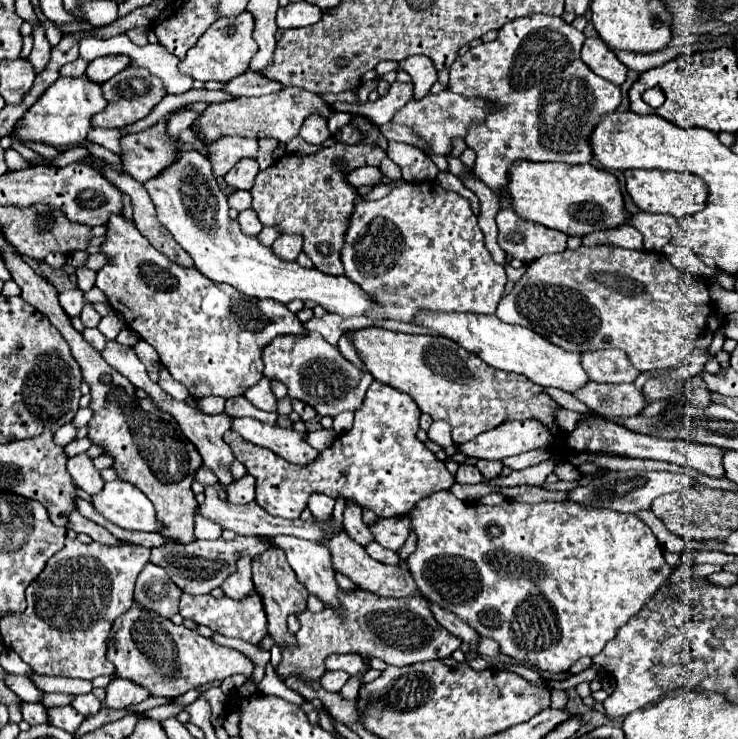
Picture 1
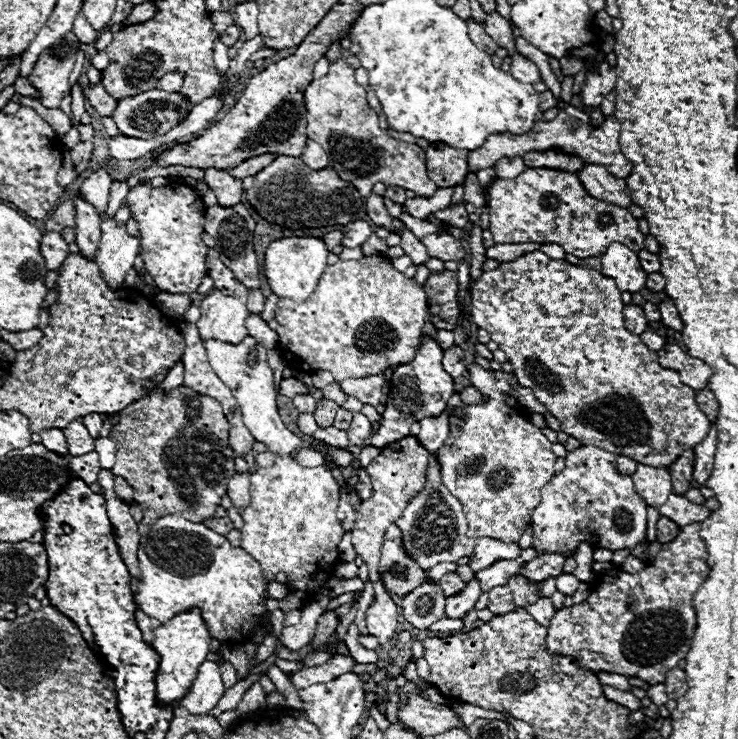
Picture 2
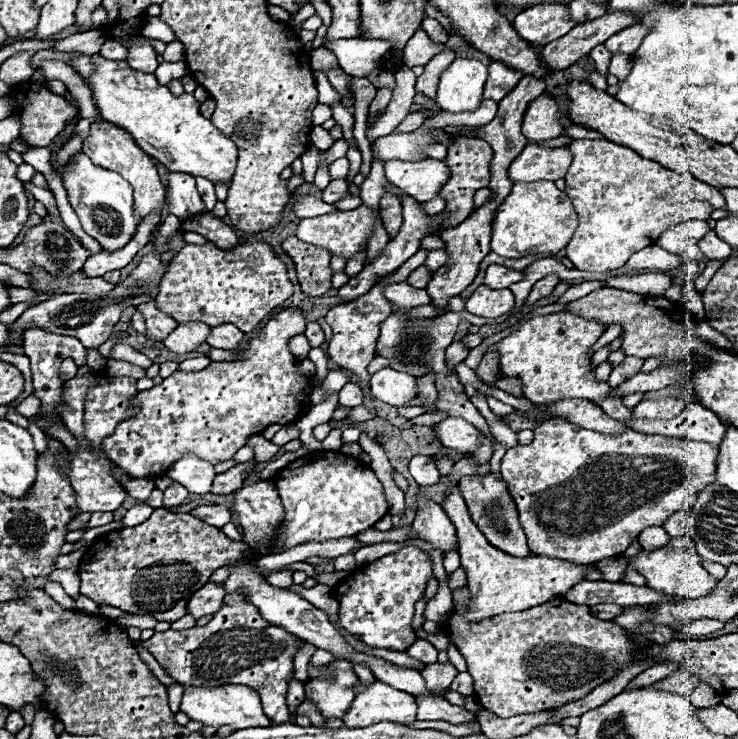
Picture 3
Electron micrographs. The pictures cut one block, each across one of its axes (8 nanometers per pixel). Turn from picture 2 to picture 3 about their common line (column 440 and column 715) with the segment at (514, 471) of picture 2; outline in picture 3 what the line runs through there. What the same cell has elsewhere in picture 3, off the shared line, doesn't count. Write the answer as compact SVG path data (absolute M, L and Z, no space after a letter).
M552 418L542 422L540 426L534 428L534 440L526 446L514 446L510 450L506 450L504 458L502 458L502 476L508 482L510 494L516 502L516 510L518 510L518 520L526 532L528 538L528 548L532 554L540 554L540 556L548 556L548 558L558 558L558 560L566 560L566 562L578 562L578 564L594 564L602 558L610 558L616 554L622 554L632 540L636 540L640 536L642 530L646 530L648 526L664 526L664 522L682 510L692 510L698 494L716 480L716 462L718 462L718 448L710 446L706 442L694 442L694 440L686 440L686 438L674 438L674 436L660 436L660 434L640 434L634 430L624 430L620 434L600 434L594 430L586 430L580 426L572 426L570 422L562 420L562 418Z

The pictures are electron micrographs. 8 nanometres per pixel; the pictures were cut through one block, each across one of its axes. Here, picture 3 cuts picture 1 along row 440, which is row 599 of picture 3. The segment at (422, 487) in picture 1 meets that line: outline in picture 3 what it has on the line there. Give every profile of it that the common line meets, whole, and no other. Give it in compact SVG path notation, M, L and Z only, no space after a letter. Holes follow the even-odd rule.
M418 546L400 548L398 552L386 554L376 562L354 570L334 586L334 598L338 602L338 626L370 648L386 648L394 652L408 650L408 646L416 642L412 630L416 612L414 606L422 598L430 578L434 578L432 558ZM230 592L222 610L206 626L194 626L190 630L166 630L156 632L142 646L158 660L158 664L182 686L222 686L244 684L258 692L264 714L274 722L288 722L286 692L294 674L294 658L300 650L300 640L280 626L266 626L266 622L254 604L250 604L244 592Z

